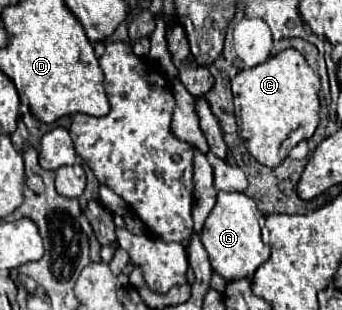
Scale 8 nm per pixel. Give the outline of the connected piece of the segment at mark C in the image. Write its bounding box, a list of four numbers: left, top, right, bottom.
[233,48,321,166]

